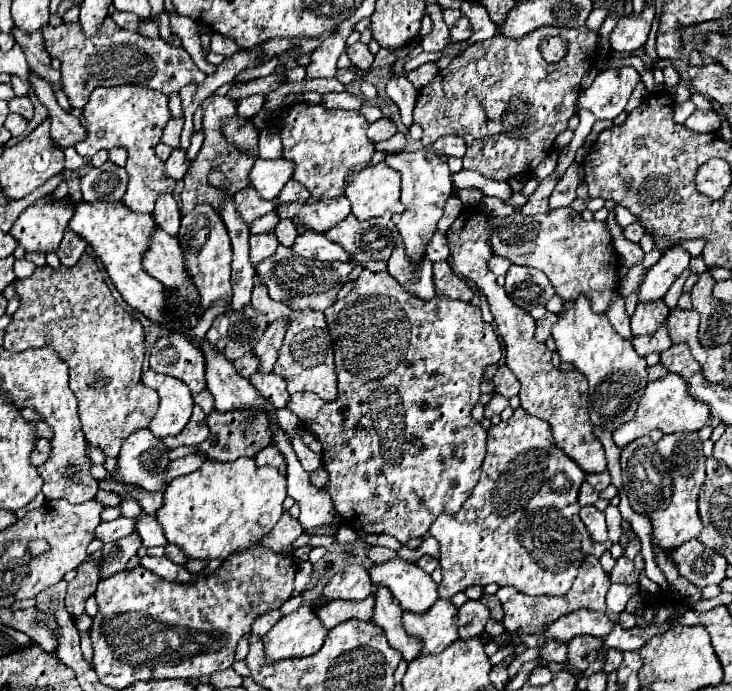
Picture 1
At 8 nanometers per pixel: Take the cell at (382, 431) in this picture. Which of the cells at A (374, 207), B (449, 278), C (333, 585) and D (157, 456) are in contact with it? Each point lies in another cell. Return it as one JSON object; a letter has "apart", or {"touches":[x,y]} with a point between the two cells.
{"A":"apart","B":{"touches":[451,298]},"C":"apart","D":"apart"}

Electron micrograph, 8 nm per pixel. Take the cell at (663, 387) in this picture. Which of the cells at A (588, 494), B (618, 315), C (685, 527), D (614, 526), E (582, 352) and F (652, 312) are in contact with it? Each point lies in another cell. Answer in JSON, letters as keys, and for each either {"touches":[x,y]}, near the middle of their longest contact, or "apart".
{"A":"apart","B":"apart","C":{"touches":[681,432]},"D":"apart","E":{"touches":[635,410]},"F":"apart"}

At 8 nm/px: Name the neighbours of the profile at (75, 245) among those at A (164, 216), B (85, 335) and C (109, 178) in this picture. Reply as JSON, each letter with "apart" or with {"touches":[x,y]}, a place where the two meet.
{"A":"apart","B":{"touches":[75,264]},"C":"apart"}

